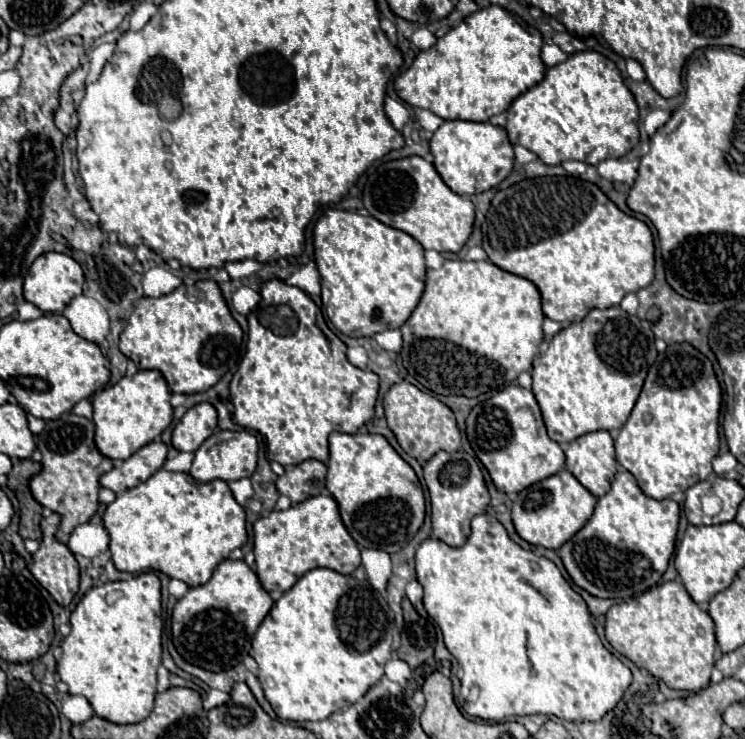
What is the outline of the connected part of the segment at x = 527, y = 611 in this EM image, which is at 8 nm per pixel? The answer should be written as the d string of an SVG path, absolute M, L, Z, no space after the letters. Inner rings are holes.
M487 513L477 515L471 523L471 537L467 539L467 543L463 547L449 547L449 545L441 543L437 537L425 539L417 549L415 563L417 563L417 579L425 589L423 605L425 605L427 613L439 623L439 627L443 631L443 637L445 637L447 649L451 651L451 655L463 667L459 703L469 715L485 719L485 721L505 721L507 717L515 717L515 715L541 713L541 715L555 715L555 717L565 719L565 721L599 721L609 711L615 709L615 705L619 703L619 699L623 697L627 687L631 685L633 675L631 675L629 667L625 667L601 643L601 639L595 631L595 625L591 621L591 613L589 613L587 603L583 601L583 597L569 585L569 581L561 575L561 571L557 569L557 565L553 561L549 561L547 557L537 557L533 551L527 551L527 549L519 547L515 541L511 541L505 527L495 517L491 517Z

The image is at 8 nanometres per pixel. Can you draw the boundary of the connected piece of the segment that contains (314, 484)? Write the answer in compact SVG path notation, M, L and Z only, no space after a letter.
M307 459L299 465L285 467L285 473L277 479L277 489L293 503L301 503L309 497L321 495L325 489L327 467L317 459Z

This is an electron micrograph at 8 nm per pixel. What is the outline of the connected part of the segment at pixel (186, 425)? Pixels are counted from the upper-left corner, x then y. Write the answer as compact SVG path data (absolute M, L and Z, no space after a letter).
M211 403L193 405L173 429L173 445L179 451L197 451L197 447L217 429L217 411Z

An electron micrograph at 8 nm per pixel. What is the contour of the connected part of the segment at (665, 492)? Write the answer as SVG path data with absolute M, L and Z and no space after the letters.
M673 343L657 355L653 367L649 367L643 391L615 439L617 461L637 479L645 495L653 499L667 499L677 491L689 489L693 483L707 479L713 469L711 463L719 453L719 409L721 387L713 371L711 361L689 343Z

